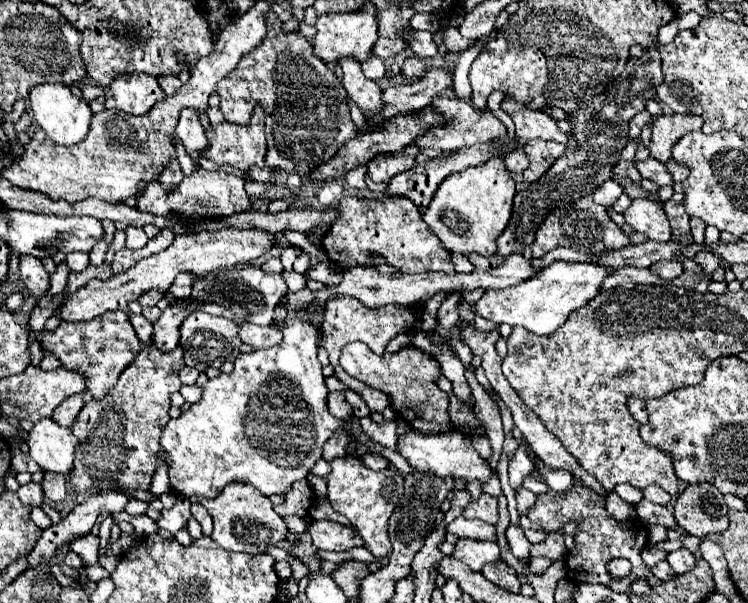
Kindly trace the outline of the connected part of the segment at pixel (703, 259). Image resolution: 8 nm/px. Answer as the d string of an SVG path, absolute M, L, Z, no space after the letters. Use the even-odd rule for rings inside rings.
M706 250L696 252L694 260L704 268L704 272L714 272L718 268L718 258L712 256L712 252L706 252Z

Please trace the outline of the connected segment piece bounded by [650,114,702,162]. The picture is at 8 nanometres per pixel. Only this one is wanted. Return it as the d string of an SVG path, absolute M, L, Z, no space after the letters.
M672 114L672 116L660 116L652 124L652 142L650 142L650 156L666 162L672 156L674 144L684 136L686 132L700 130L702 120L694 114Z

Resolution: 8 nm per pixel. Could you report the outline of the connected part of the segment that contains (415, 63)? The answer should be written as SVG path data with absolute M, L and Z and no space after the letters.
M406 58L404 60L404 66L402 66L402 74L406 78L416 78L416 76L424 76L426 70L424 70L424 64L420 58Z

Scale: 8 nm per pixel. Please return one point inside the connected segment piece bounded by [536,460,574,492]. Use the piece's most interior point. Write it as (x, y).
(560, 481)

